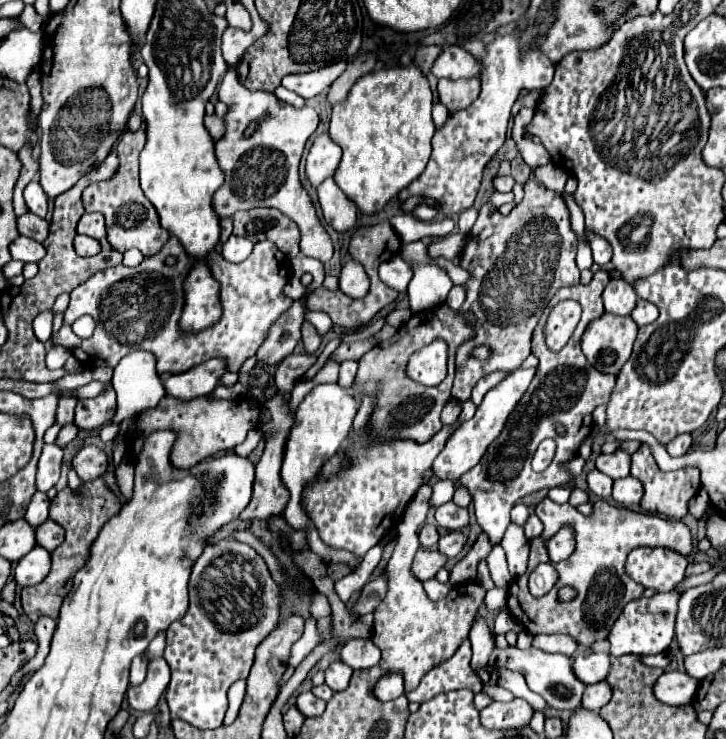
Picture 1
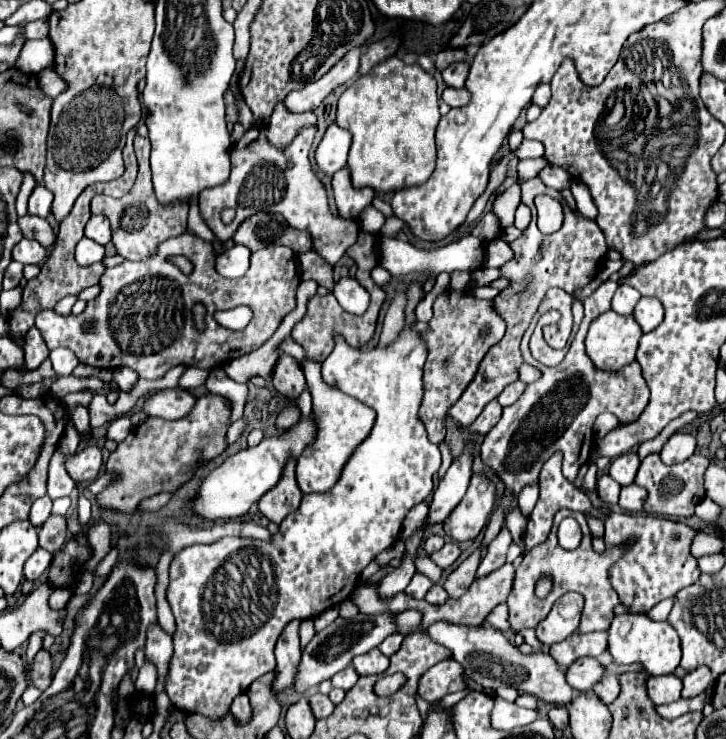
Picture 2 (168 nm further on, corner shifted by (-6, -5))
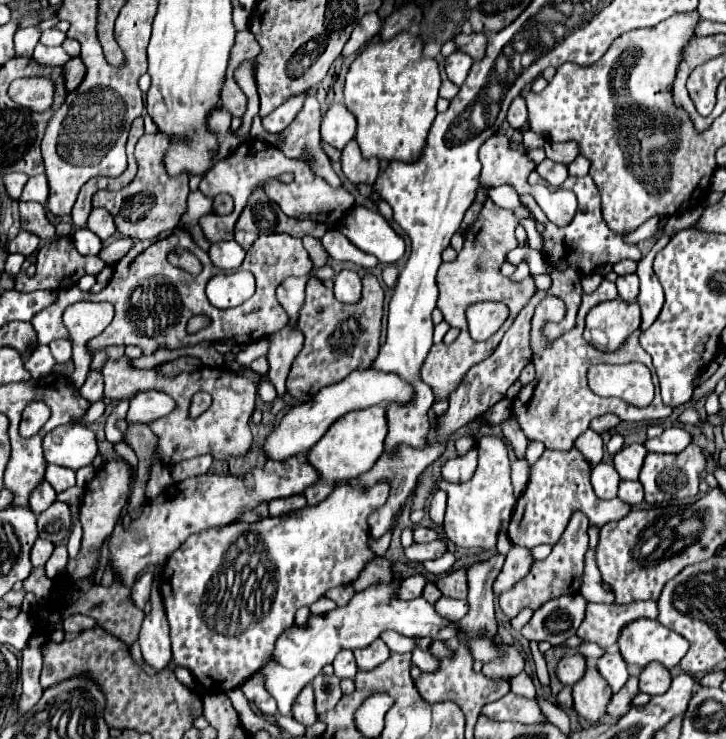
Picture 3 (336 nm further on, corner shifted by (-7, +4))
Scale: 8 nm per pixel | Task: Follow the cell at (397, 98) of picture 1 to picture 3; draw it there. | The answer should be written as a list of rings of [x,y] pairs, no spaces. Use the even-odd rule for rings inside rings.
[[[408,32],[388,42],[368,44],[350,64],[344,84],[344,104],[332,104],[322,118],[322,142],[342,150],[356,134],[362,156],[378,160],[416,162],[426,146],[428,130],[436,118],[440,72],[434,58],[422,54],[422,40]]]

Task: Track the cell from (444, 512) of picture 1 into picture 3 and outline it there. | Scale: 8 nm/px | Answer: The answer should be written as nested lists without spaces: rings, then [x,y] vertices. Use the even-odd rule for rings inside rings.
[[[482,436],[476,444],[478,448],[478,468],[468,482],[438,484],[448,494],[446,510],[446,534],[456,546],[464,548],[494,548],[500,524],[512,518],[516,498],[510,486],[510,460],[506,444],[496,436]]]

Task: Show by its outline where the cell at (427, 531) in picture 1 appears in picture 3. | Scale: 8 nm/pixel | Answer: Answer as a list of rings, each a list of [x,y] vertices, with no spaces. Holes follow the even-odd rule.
[[[414,528],[414,542],[432,542],[436,540],[440,534],[434,530],[434,528]]]

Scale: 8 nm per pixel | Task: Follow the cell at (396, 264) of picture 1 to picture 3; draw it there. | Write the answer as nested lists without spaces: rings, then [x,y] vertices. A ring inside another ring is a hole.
[[[330,230],[324,234],[324,238],[320,240],[326,246],[326,252],[336,258],[336,260],[348,260],[354,262],[366,270],[374,268],[378,264],[378,258],[372,254],[366,254],[362,250],[358,250],[350,240],[346,240],[338,230]]]

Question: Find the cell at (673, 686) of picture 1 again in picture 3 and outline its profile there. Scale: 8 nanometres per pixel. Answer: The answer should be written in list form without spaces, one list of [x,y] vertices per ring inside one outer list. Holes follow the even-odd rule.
[[[650,662],[642,672],[640,672],[640,692],[646,692],[650,696],[664,694],[670,688],[672,676],[670,670],[660,666],[660,662]]]

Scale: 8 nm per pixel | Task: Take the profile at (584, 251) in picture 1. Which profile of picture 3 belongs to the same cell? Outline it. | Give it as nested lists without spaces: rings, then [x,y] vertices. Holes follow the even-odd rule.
[[[544,160],[542,164],[538,164],[536,166],[536,172],[550,184],[550,186],[560,186],[564,180],[566,180],[566,166],[564,164],[556,164],[556,162],[552,162],[552,160]]]

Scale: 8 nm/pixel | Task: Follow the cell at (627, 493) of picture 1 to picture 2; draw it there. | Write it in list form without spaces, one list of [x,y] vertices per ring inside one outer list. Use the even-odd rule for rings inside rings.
[[[627,485],[627,487],[621,487],[621,495],[619,495],[619,507],[623,511],[641,511],[643,509],[643,503],[647,499],[647,491],[643,491],[643,487],[639,485]]]

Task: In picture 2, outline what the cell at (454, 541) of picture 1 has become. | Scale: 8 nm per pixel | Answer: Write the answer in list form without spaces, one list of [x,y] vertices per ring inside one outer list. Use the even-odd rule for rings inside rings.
[[[447,543],[445,547],[441,547],[439,551],[435,551],[435,553],[431,553],[429,557],[435,561],[435,565],[439,565],[441,569],[447,569],[449,565],[453,565],[455,563],[455,559],[461,555],[461,551],[459,551],[459,547],[455,545],[455,543]]]

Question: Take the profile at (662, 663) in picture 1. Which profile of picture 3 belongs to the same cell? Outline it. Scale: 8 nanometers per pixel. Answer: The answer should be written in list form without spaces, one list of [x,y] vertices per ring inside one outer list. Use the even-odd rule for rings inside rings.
[[[583,642],[578,647],[578,653],[584,655],[586,658],[598,659],[603,655],[604,651],[594,643]]]

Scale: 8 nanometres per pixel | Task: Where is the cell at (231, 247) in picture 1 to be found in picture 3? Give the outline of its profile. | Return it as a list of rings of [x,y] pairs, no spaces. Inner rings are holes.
[[[228,240],[228,242],[212,244],[208,254],[210,254],[212,264],[218,266],[220,270],[236,270],[236,268],[240,268],[246,252],[238,242]]]

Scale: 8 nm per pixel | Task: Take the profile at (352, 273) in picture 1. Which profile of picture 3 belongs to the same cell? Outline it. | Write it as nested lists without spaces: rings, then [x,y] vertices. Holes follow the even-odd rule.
[[[340,270],[334,276],[334,296],[340,302],[352,304],[362,298],[362,282],[354,270]]]

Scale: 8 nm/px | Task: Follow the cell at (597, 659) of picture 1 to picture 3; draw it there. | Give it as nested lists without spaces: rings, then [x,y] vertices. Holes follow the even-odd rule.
[[[572,654],[572,656],[564,656],[560,662],[558,662],[558,668],[556,668],[556,674],[560,678],[562,684],[576,684],[586,672],[586,658],[582,654]]]

